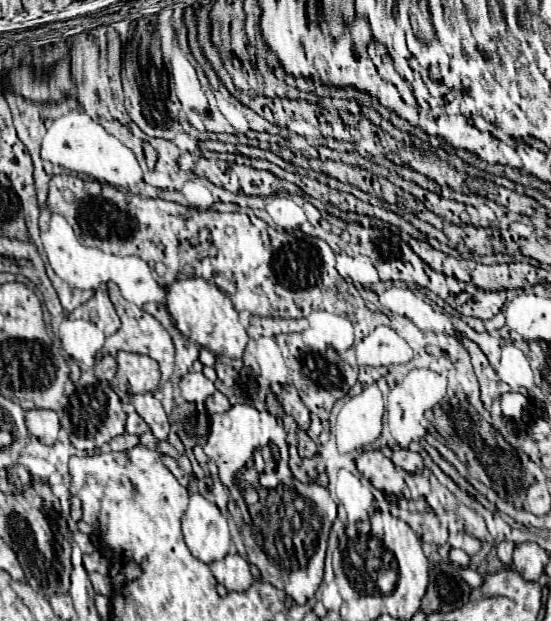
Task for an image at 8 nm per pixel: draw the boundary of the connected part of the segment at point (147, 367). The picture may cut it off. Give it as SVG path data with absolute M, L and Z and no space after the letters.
M118 352L116 378L127 378L130 395L155 392L159 388L159 366L149 356Z

